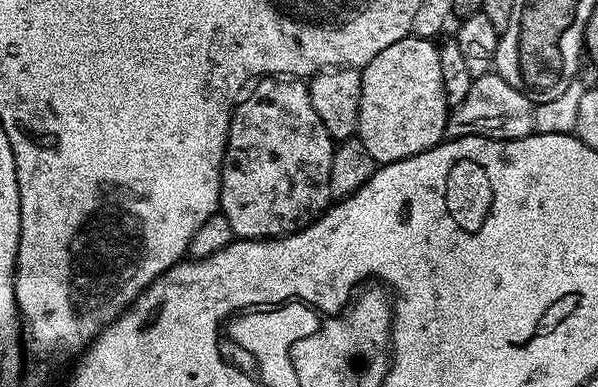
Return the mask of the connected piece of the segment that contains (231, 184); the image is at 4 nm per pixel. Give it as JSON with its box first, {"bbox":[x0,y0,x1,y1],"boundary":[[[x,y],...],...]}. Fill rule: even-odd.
{"bbox":[216,73,334,236],"boundary":[[[253,73],[241,83],[225,114],[216,207],[238,233],[247,236],[298,228],[322,212],[331,199],[329,164],[334,149],[333,136],[311,106],[309,89],[300,75]]]}

